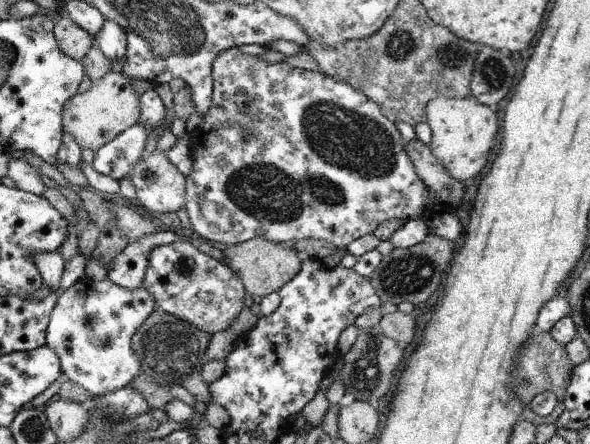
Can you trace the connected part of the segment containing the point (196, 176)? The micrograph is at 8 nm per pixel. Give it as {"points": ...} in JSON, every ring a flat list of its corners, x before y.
{"points":[[234,47,222,51,213,62,213,95,212,106,205,114,201,127,207,130,203,135,197,135,193,146,192,172,186,177,186,204,190,222,196,234,210,242,226,244,227,247,246,242,254,237,262,237,280,243,294,244,306,239,322,239,331,242,334,248,347,247,350,242,372,234,378,225,386,221,402,221,408,219,425,219,430,216,440,202,436,193,424,184,416,174,414,165,405,151,406,142,396,124,384,116,379,104,371,101,363,92,354,90,348,83,332,78,329,74,309,71,288,65,288,62,270,64,261,60,258,55,241,52]]}

